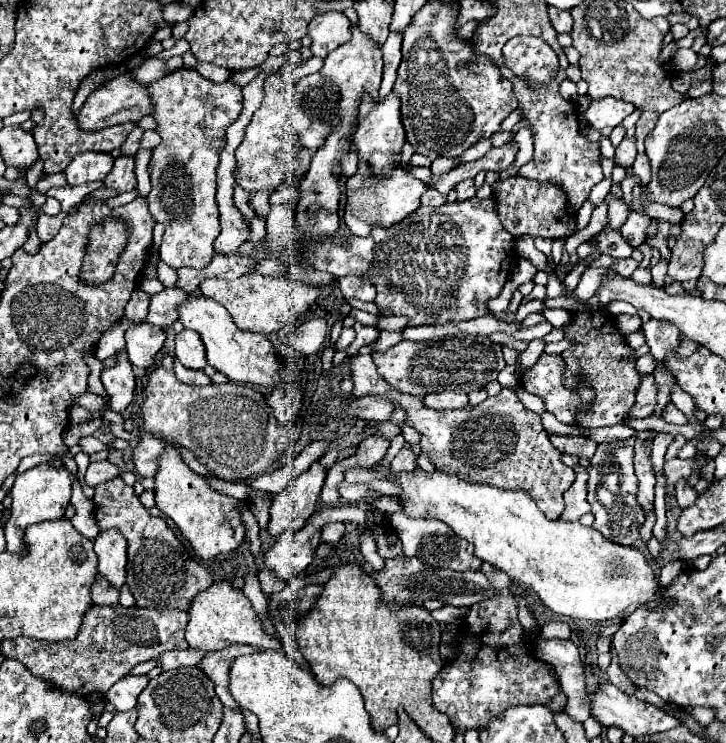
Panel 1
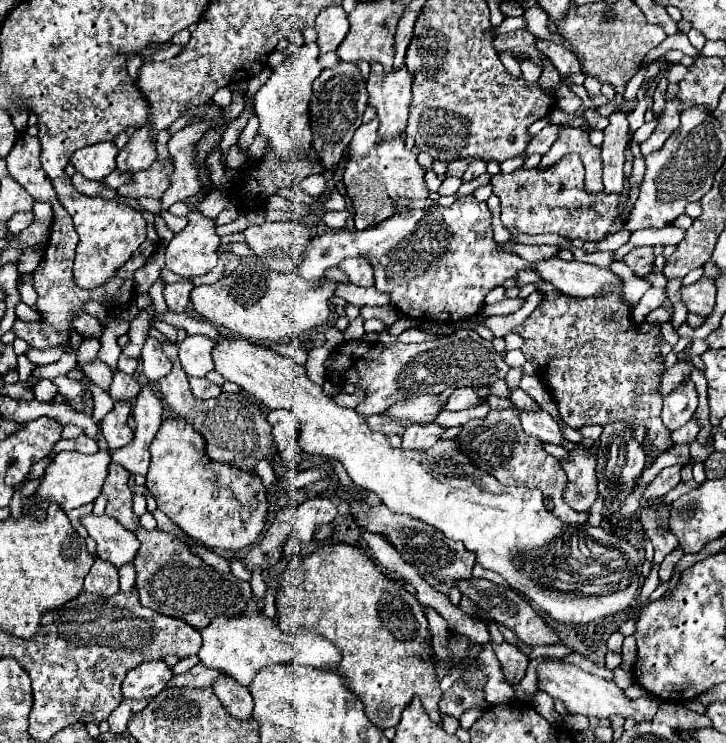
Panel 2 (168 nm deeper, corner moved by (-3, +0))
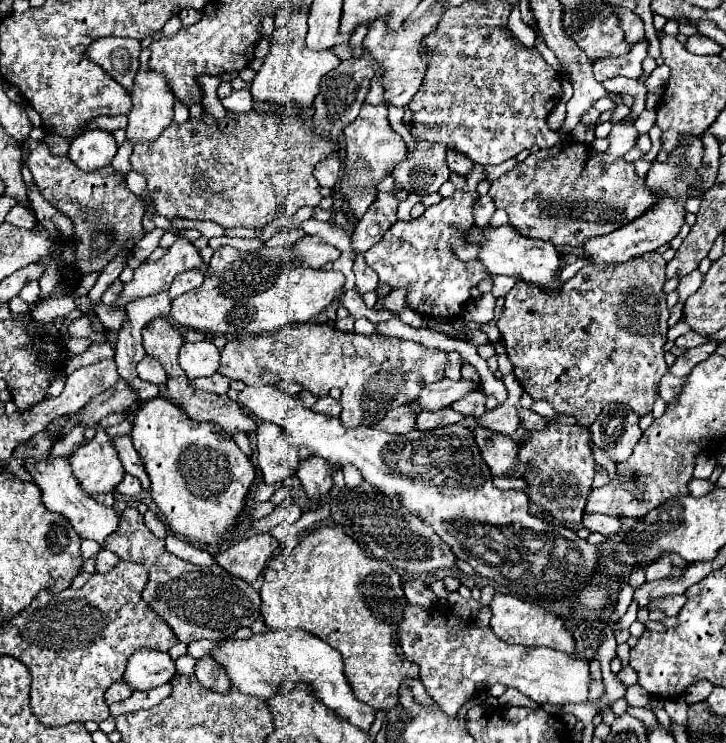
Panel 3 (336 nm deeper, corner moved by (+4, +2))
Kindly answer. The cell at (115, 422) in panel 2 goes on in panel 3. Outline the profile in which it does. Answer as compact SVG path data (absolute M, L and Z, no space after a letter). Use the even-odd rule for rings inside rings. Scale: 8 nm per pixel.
M125 435L125 437L119 437L119 439L111 439L111 441L113 441L113 445L119 449L121 463L123 463L123 467L125 467L125 471L127 471L129 475L137 477L137 479L141 481L143 491L147 491L151 483L149 483L149 477L147 477L147 473L145 473L145 467L143 467L143 463L141 463L141 459L139 459L139 455L137 455L133 443L131 443L131 435Z

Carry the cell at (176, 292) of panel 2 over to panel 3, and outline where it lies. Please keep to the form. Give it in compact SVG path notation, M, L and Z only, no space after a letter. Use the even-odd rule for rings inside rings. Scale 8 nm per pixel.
M195 269L195 271L183 271L181 275L175 277L173 285L169 287L169 297L175 299L175 297L179 297L179 295L183 295L187 291L193 291L193 289L201 287L203 279L205 279L205 273L199 271L199 269Z

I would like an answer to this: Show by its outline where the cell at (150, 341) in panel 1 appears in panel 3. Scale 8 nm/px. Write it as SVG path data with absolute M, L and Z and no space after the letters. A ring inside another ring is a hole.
M149 355L137 365L137 375L139 375L141 381L147 381L147 383L153 383L153 385L167 383L165 369L161 367L161 363L157 359L153 359Z

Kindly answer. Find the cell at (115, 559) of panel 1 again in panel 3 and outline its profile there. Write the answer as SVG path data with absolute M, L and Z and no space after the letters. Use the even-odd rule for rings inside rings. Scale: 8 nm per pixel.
M45 455L43 459L35 461L35 459L31 459L31 457L25 457L23 467L25 467L25 471L31 475L31 479L39 485L43 505L49 507L49 511L53 511L53 513L65 515L65 517L71 521L71 525L75 527L75 531L77 531L83 539L93 539L93 541L97 541L99 545L103 545L105 539L117 529L117 525L119 525L119 513L117 513L113 507L105 507L105 505L97 503L91 495L87 495L87 493L81 489L77 477L75 477L73 471L71 471L69 459Z

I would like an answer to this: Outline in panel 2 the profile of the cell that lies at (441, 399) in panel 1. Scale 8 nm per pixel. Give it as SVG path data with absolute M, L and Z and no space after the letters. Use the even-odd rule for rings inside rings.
M456 389L450 395L450 399L446 401L444 409L446 411L460 411L460 409L468 409L468 407L472 407L476 403L480 403L480 397L476 395L474 389Z

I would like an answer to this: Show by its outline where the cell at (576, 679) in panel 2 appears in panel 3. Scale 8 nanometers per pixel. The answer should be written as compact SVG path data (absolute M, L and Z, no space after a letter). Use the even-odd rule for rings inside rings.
M407 605L403 619L397 627L399 645L405 657L419 665L419 679L425 691L433 697L433 701L449 715L455 717L463 703L475 697L477 691L487 691L491 685L501 683L505 687L515 687L525 693L535 703L581 703L587 701L589 695L589 663L577 655L567 655L547 647L525 647L525 645L509 645L501 641L489 627L479 627L475 621L463 621L457 615L441 613L441 607L413 607Z

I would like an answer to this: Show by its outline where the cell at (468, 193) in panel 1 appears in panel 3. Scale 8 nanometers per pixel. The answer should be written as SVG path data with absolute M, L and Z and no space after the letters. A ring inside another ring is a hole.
M455 149L447 151L447 165L453 173L459 173L459 175L469 173L471 167L473 167L473 163L469 163L469 159L465 155L461 155L459 151L455 151Z

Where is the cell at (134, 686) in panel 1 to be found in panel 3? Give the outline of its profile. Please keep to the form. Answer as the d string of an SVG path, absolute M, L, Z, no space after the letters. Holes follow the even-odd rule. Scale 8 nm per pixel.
M139 649L129 657L123 679L139 691L155 689L175 675L175 659L157 649Z

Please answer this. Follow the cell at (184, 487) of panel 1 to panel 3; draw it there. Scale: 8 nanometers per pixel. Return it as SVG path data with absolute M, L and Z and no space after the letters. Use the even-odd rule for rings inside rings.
M163 397L145 401L135 411L129 411L127 419L131 421L133 445L151 479L151 497L163 511L169 527L189 541L215 543L227 537L227 533L235 529L233 523L243 511L245 495L255 479L255 467L251 459L237 447L231 435L223 433L221 427L215 423L193 423L193 419L179 405Z

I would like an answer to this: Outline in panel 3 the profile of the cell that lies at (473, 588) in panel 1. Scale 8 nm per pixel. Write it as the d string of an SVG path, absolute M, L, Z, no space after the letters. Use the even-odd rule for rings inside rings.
M497 593L493 597L493 601L491 601L491 613L493 615L491 615L489 627L505 643L511 643L511 645L517 643L517 645L525 645L525 647L545 645L545 647L551 647L551 649L557 649L557 651L563 651L563 653L569 653L569 655L575 653L573 635L565 627L563 619L553 611L547 611L547 609L543 609L539 605L521 601L517 597L511 597L511 595L505 595L505 593Z

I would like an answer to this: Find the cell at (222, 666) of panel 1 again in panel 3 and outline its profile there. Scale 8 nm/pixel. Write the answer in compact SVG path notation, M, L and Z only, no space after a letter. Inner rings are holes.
M165 683L165 685L157 687L157 689L151 689L151 691L135 691L131 695L131 699L113 703L109 707L109 713L111 713L111 717L117 717L121 713L129 713L129 711L137 711L137 709L149 709L149 707L157 705L165 697L169 697L169 683Z

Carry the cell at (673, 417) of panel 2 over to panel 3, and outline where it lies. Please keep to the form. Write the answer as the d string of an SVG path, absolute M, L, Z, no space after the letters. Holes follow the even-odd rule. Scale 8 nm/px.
M667 373L659 383L659 397L669 403L669 399L677 397L677 391L681 389L681 383L683 383L683 379L677 379L677 377Z

